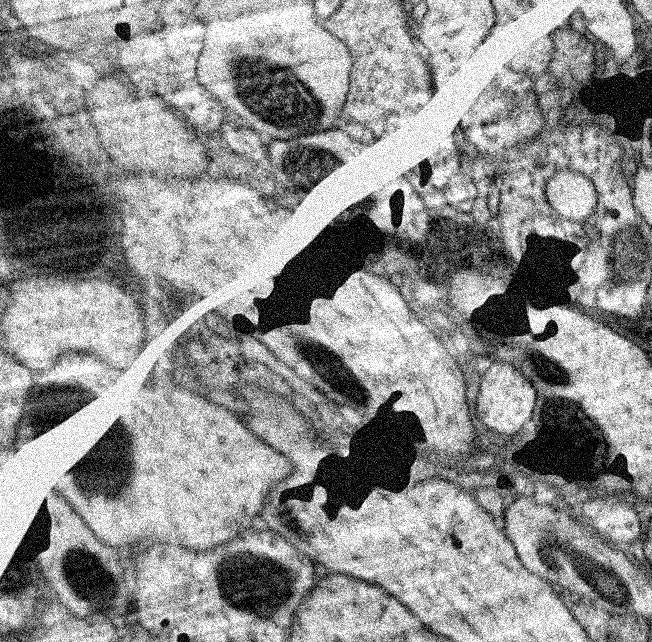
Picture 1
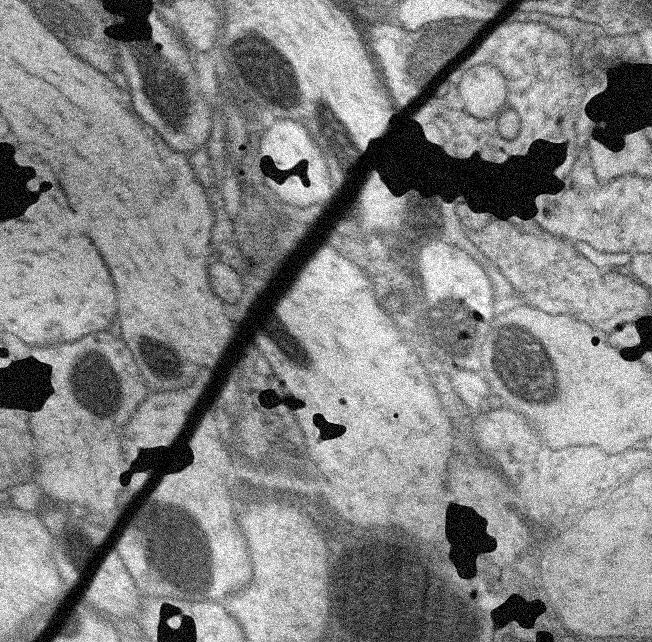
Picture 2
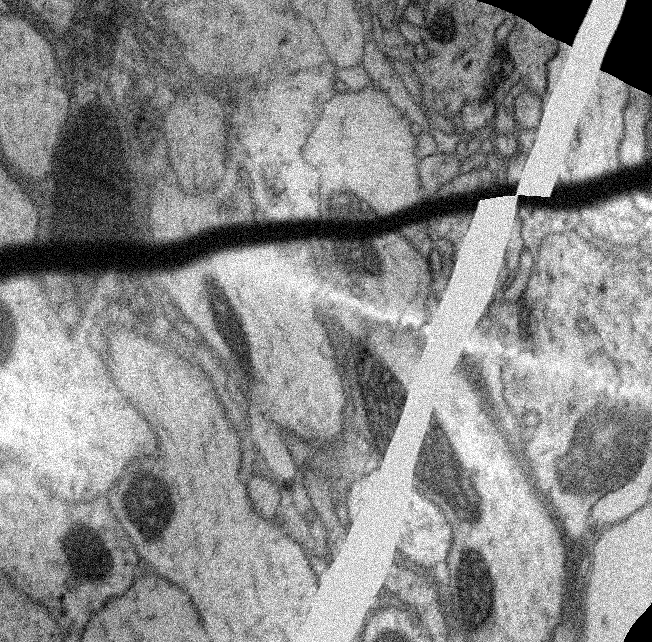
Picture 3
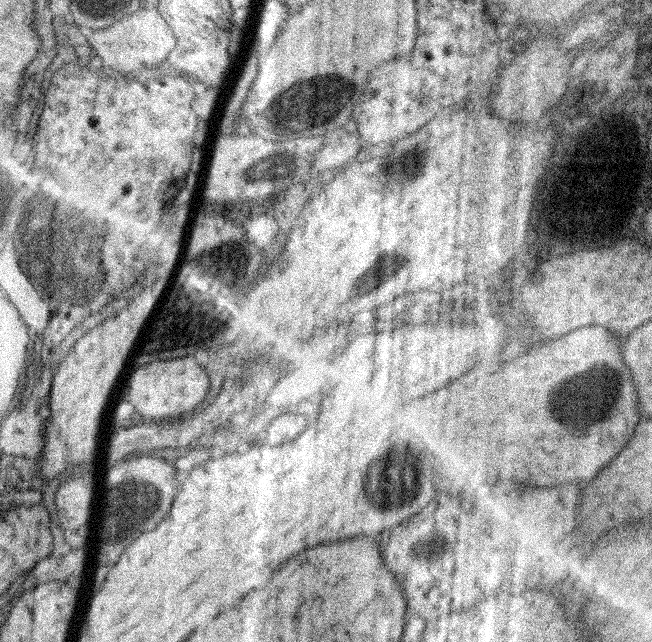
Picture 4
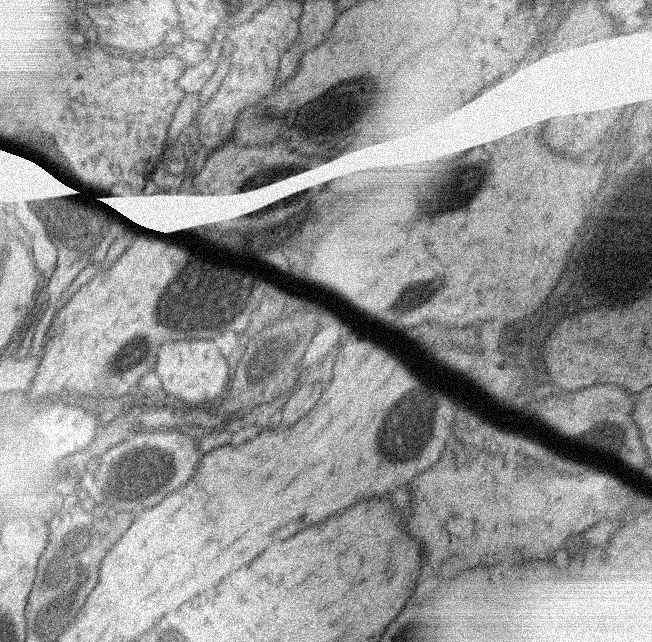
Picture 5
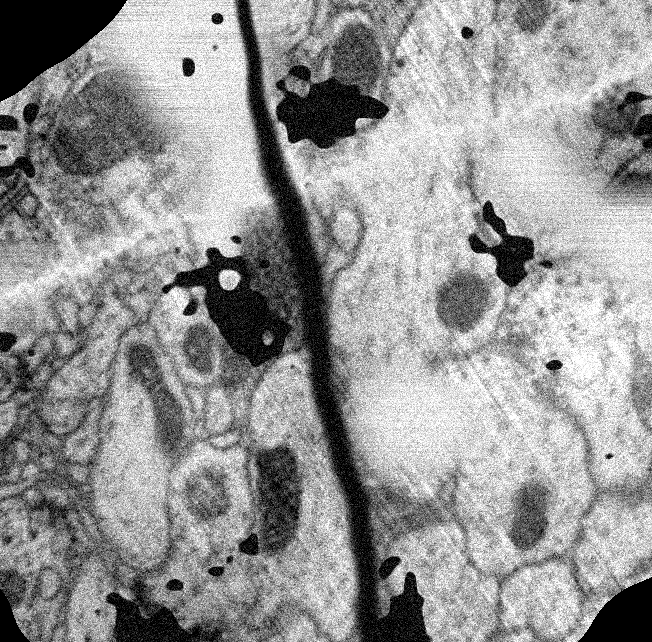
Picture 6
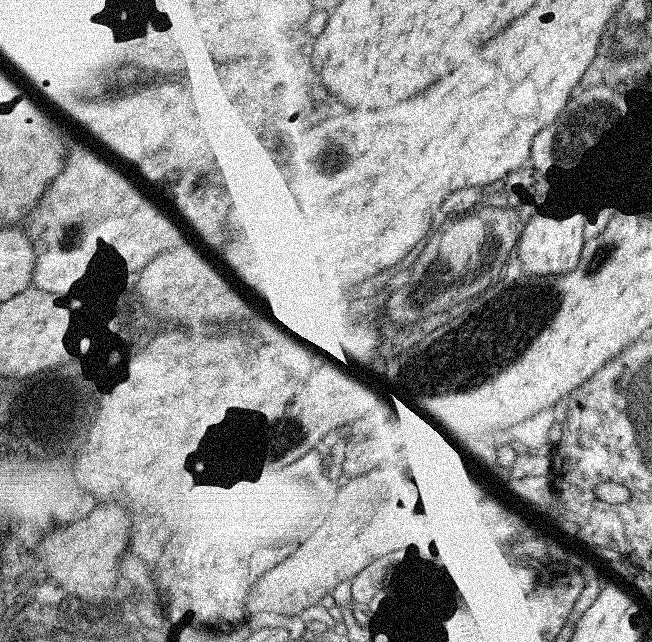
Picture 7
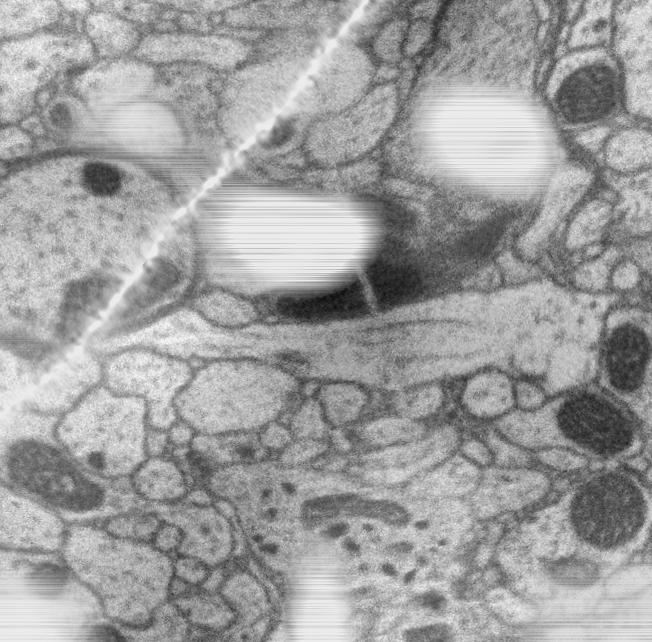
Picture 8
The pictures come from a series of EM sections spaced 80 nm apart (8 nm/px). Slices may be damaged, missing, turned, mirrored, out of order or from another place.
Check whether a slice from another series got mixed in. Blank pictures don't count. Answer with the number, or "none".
8

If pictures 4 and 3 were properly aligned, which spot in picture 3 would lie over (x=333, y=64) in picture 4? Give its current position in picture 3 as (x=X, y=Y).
(x=364, y=191)

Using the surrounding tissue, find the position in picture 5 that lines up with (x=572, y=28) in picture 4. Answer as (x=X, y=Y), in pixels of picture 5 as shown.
(x=604, y=4)

